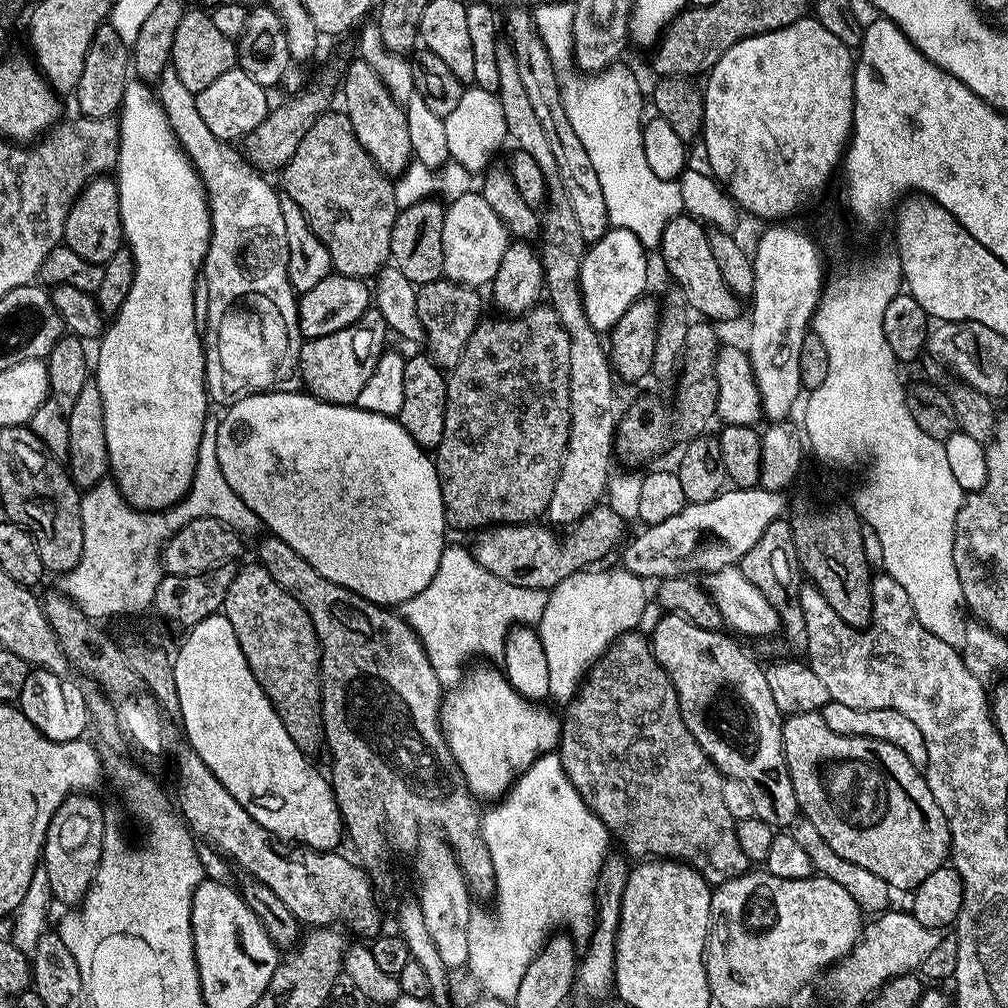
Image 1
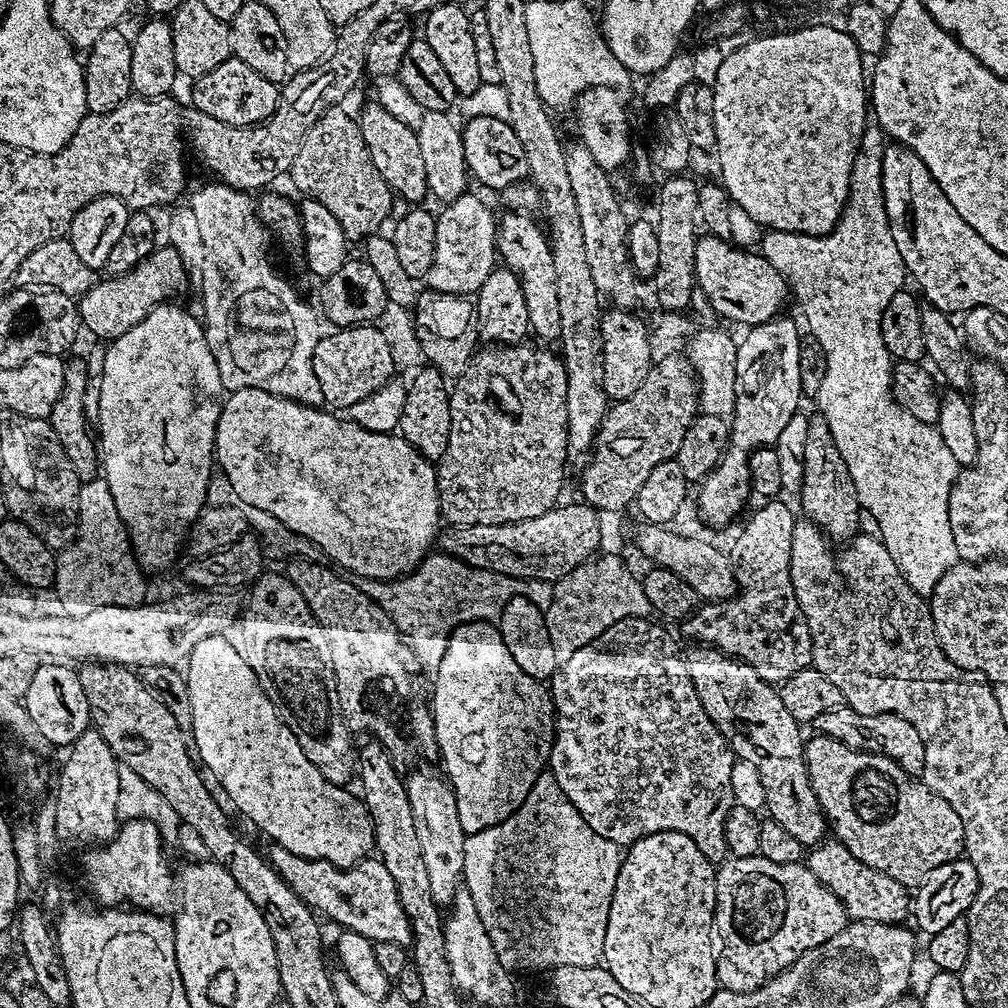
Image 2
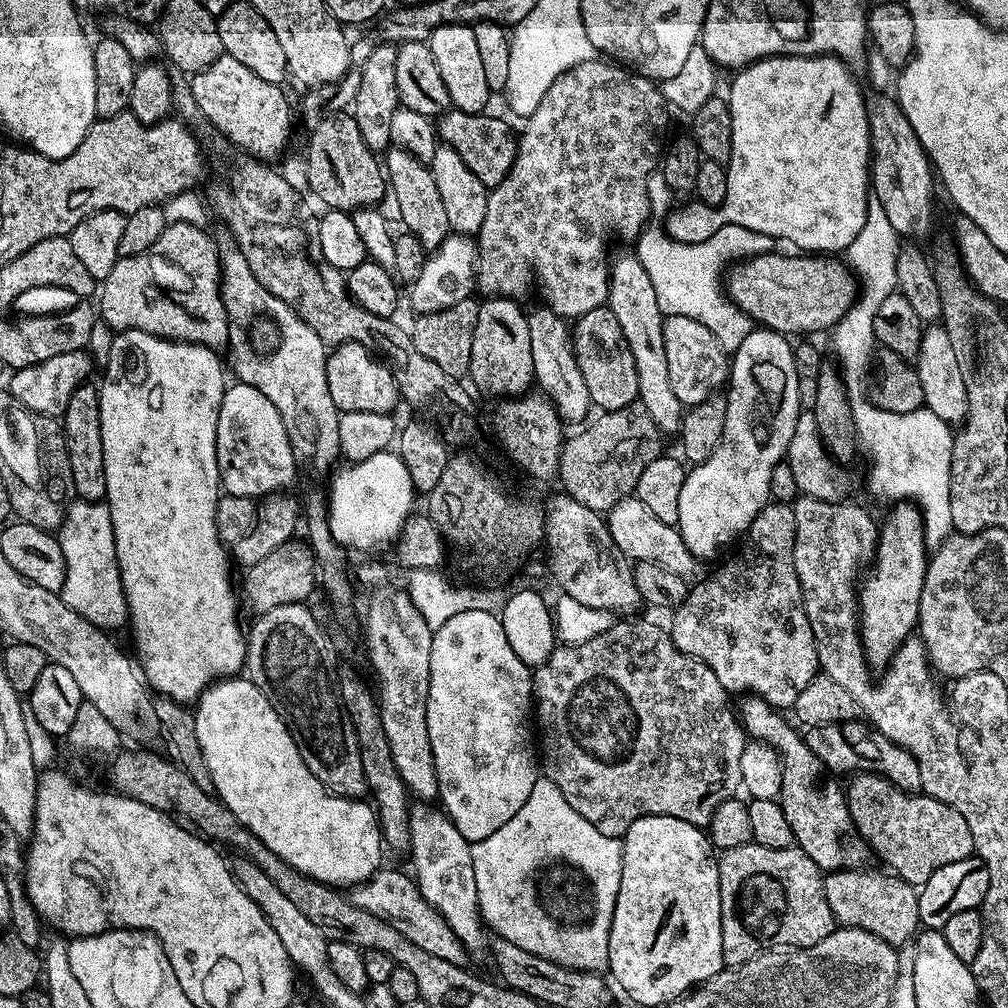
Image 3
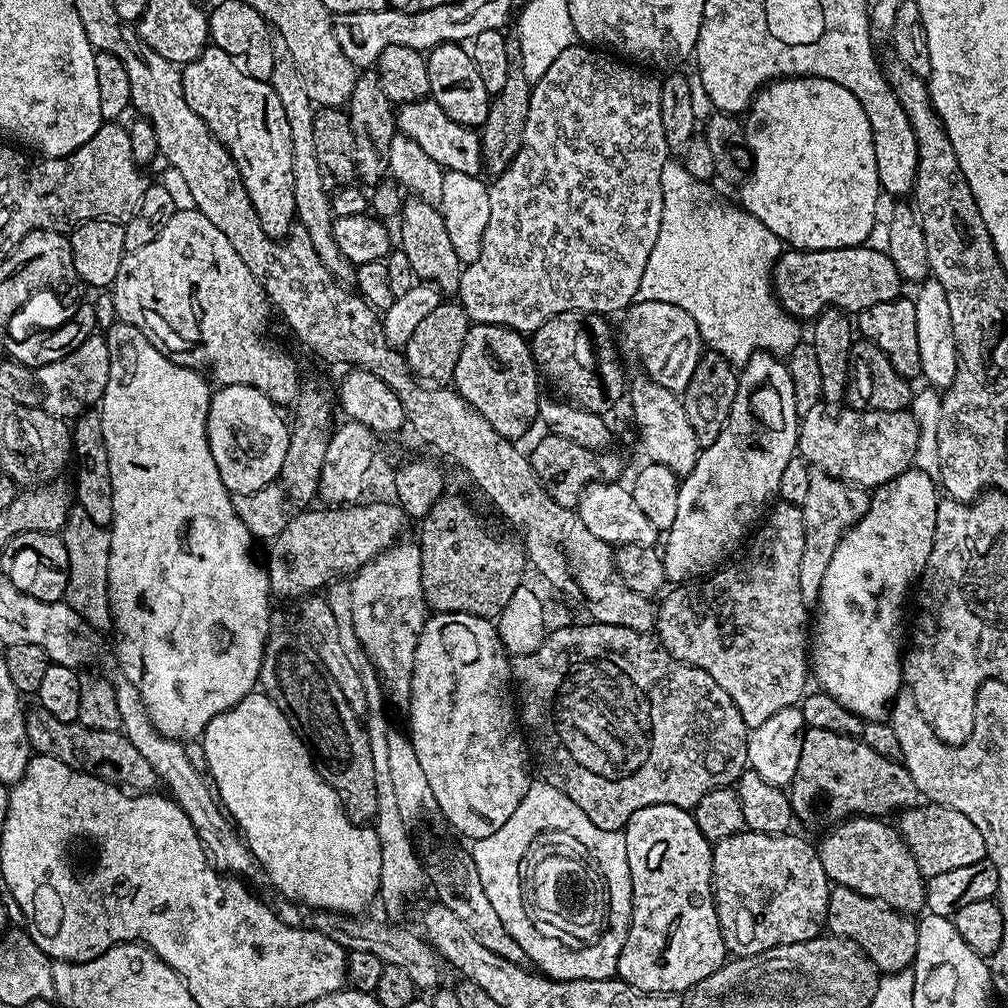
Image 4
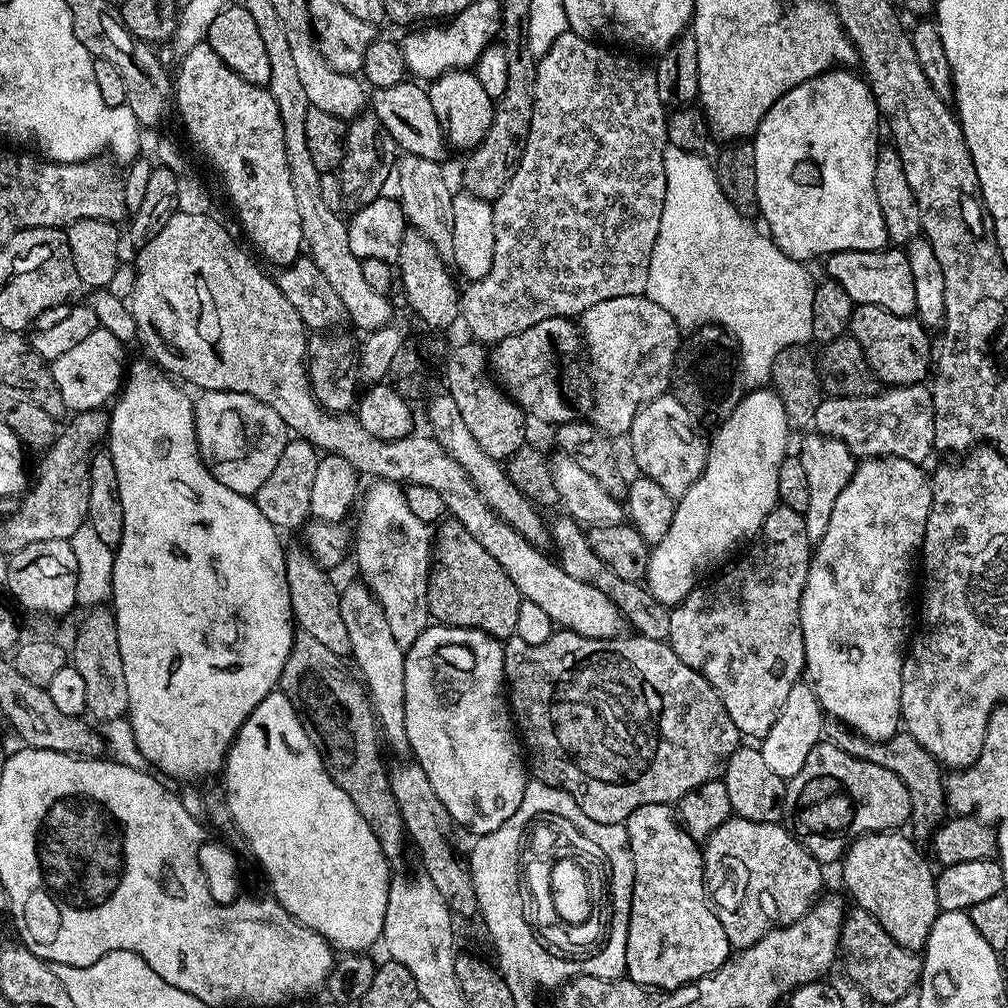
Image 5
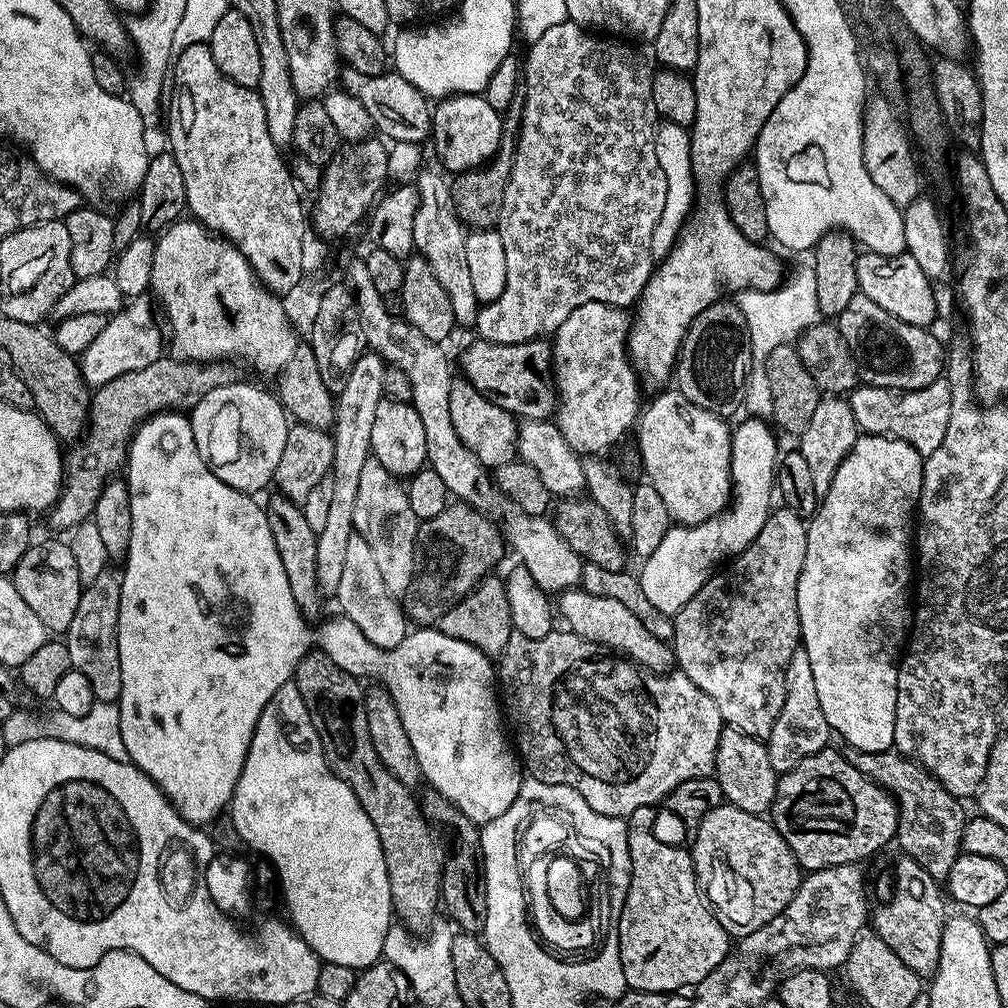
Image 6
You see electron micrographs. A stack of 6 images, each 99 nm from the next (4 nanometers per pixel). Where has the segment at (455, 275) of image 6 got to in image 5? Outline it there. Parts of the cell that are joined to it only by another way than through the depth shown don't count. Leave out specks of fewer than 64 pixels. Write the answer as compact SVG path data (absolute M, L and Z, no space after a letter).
M403 155L396 164L400 174L402 196L399 199L405 221L429 238L435 249L445 260L452 259L454 252L454 217L452 202L453 189L446 180L443 165L432 159L418 158L416 155Z

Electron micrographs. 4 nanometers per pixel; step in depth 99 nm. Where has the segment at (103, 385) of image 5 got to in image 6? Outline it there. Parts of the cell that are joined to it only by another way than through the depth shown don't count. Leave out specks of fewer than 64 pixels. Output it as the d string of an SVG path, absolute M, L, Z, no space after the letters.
M137 298L125 303L118 318L109 319L102 334L98 334L98 338L94 338L94 342L90 342L90 346L80 353L78 361L81 378L88 386L100 388L108 382L114 382L114 378L122 374L130 374L130 370L142 370L142 366L150 366L150 362L161 359L163 352L160 351L163 348L165 351L166 340L160 337L160 328L156 325L151 303L153 301L148 298Z

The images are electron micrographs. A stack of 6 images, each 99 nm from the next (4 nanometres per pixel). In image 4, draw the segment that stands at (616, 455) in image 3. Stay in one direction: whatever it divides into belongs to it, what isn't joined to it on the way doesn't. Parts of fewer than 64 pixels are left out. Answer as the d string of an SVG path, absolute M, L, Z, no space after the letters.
M544 434L544 437L533 446L532 452L530 451L530 459L534 474L538 474L546 494L555 496L558 506L567 508L576 508L580 503L580 495L591 484L600 481L616 482L621 479L620 460L612 450L604 450L597 454L591 452L586 446L578 446L578 442L570 438Z

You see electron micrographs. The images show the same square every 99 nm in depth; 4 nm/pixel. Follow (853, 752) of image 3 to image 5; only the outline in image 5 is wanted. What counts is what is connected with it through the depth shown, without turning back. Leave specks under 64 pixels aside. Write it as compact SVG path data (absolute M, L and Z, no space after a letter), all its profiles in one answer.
M827 742L816 744L814 750L810 750L802 770L798 770L798 774L794 774L787 781L784 810L792 835L804 851L822 866L832 863L835 865L843 857L848 846L865 832L900 830L912 819L910 790L906 790L906 782L902 782L902 778L898 778L894 770L886 770L886 766L874 766L874 762L854 758L846 754L846 750L838 750L838 746Z

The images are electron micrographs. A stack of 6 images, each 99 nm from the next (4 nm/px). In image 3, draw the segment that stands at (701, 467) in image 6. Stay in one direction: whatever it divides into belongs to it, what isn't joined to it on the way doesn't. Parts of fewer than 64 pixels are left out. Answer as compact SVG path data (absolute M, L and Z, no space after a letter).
M629 254L611 261L608 274L607 308L618 318L622 334L634 358L634 370L638 372L638 403L650 414L652 421L660 427L661 433L679 433L682 423L682 405L674 389L670 387L670 372L666 370L666 348L664 346L664 321L666 319L658 306L650 276L642 266L639 256Z

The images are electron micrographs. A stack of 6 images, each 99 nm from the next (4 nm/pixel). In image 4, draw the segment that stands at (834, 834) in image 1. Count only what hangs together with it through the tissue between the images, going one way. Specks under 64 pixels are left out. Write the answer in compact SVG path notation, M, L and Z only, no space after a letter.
M928 802L923 806L906 808L899 813L898 820L900 820L898 831L904 840L904 845L914 856L914 862L918 862L918 870L925 878L947 874L949 870L958 870L961 866L974 866L974 862L982 862L987 857L986 842L982 842L982 834L978 826L974 826L974 822L966 818L966 814L958 814L958 810L949 808L947 804Z

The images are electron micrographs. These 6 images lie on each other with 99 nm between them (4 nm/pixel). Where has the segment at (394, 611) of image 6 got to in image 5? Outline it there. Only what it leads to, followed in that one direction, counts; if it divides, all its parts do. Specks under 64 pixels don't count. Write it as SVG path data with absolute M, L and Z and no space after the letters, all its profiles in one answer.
M363 582L343 585L340 594L342 622L346 622L346 634L350 634L351 659L356 659L360 667L359 679L368 693L372 711L378 721L379 731L388 739L388 744L404 758L411 753L412 747L406 738L406 690L404 686L405 649L394 642L394 633L386 623L382 606L372 597L372 591Z

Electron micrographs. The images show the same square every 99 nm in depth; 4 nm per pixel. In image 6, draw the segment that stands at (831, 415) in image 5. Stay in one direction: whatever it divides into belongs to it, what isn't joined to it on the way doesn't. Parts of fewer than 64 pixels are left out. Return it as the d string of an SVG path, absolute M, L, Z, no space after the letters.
M941 378L930 386L913 392L893 392L891 388L869 388L860 386L847 397L848 405L852 407L852 413L856 419L856 427L861 433L869 436L892 436L895 440L906 442L914 446L921 456L927 458L942 446L942 438L946 438L946 426L950 426L950 414L952 413L952 387L947 379Z

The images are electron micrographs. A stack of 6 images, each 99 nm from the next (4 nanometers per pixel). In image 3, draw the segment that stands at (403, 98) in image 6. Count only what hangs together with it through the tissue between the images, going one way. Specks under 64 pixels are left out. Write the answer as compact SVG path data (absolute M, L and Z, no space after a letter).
M449 110L444 113L438 124L438 136L445 145L452 147L461 155L462 161L470 168L488 190L498 186L510 170L516 157L517 137L512 136L508 124L496 116L484 112L458 112Z

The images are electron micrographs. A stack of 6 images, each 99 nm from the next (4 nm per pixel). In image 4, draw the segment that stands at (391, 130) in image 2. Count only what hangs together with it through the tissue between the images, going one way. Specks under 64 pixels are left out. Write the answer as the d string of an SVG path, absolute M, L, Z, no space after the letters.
M419 198L405 199L400 205L399 222L398 250L410 258L410 266L414 266L417 281L433 284L444 294L459 293L462 265L446 232L446 222L439 207Z

